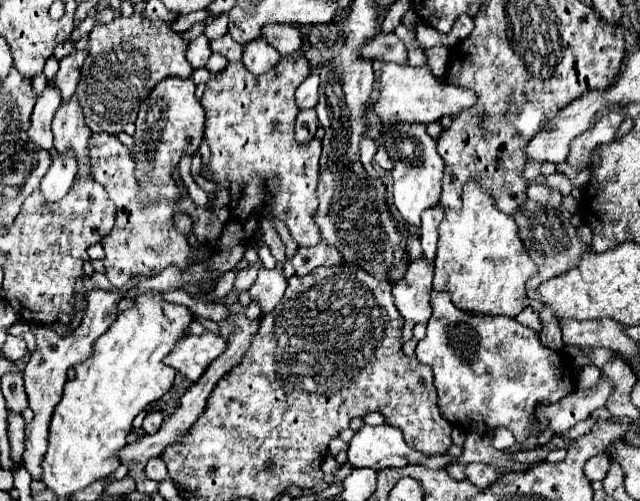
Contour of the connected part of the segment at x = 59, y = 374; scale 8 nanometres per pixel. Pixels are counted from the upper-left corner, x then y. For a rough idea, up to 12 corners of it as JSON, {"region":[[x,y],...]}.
{"region":[[91,291],[71,337],[31,325],[37,349],[23,373],[35,417],[23,461],[41,479],[47,427],[67,369],[93,353],[123,293]]}

